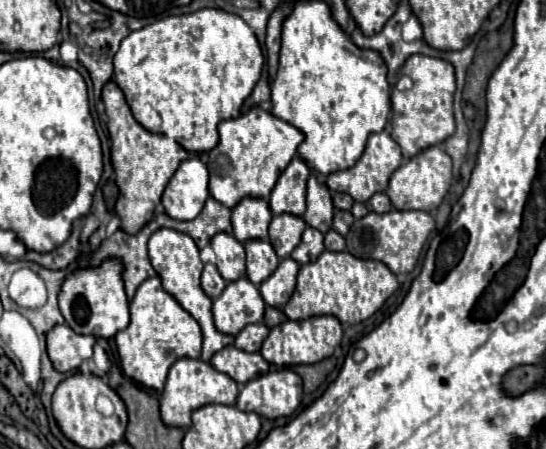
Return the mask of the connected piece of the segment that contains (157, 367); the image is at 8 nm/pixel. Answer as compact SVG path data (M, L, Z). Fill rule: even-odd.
M146 279L130 301L130 325L116 335L120 365L126 377L148 389L162 391L170 365L180 357L198 359L202 349L202 331L196 319L162 289L160 279Z

